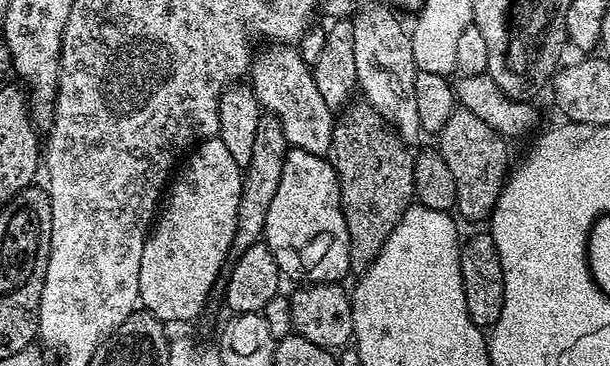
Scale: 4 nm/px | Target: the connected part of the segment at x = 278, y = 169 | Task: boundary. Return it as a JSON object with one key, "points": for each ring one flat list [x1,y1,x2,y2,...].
{"points":[[262,114,254,136,251,159,242,174,235,239,232,240,230,249,234,256,243,254,248,247,258,244,262,240,267,208,270,206,271,199,274,198,275,190,279,185,279,178,282,175,283,163,286,161,288,150,289,146,286,143,286,136,283,135,281,121,273,114]]}

